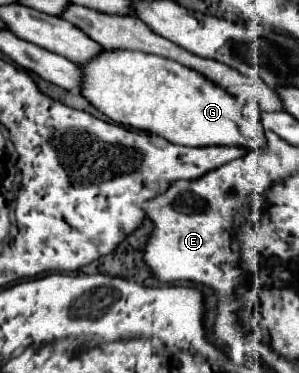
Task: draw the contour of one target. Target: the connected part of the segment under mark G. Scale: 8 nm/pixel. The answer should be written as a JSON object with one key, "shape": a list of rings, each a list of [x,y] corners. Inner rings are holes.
{"shape":[[[107,50],[93,62],[81,64],[81,68],[81,94],[117,124],[155,132],[181,146],[239,146],[249,150],[267,146],[257,102],[239,102],[223,88],[213,86],[203,74],[175,60],[129,50]],[[247,110],[253,110],[253,118],[247,116]]]}

